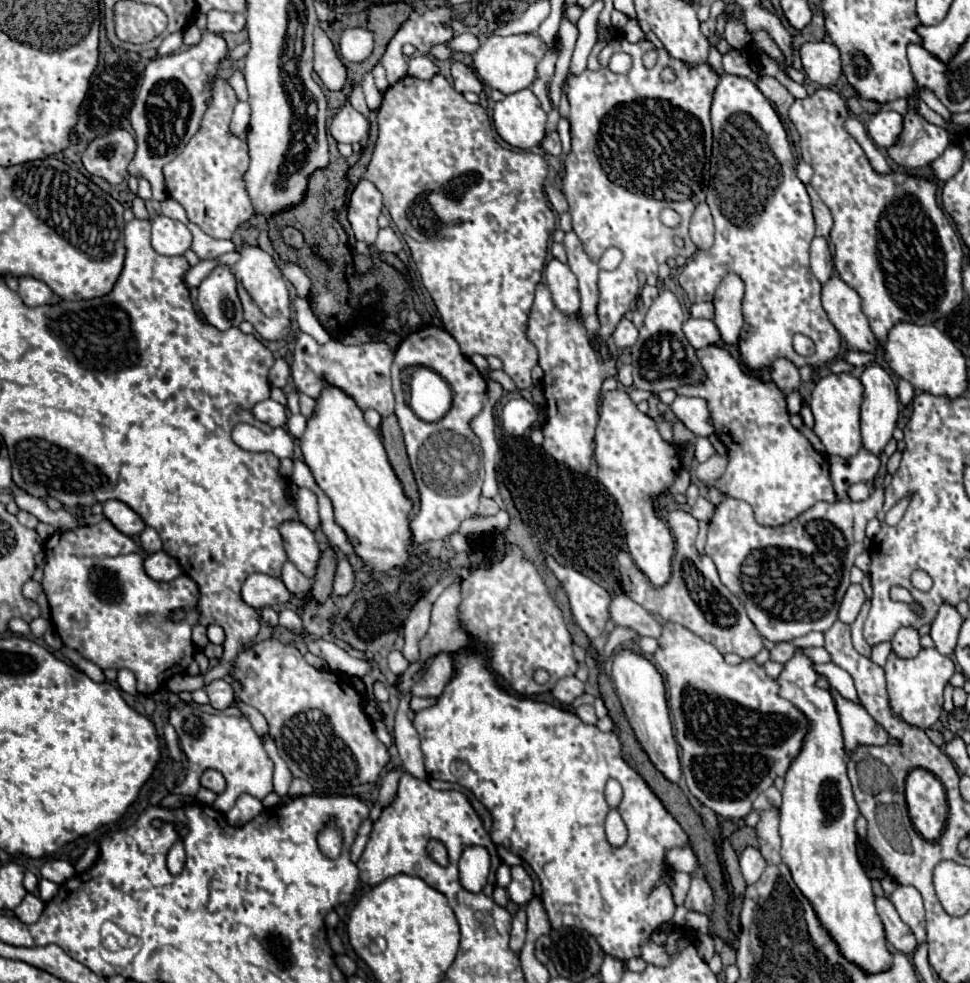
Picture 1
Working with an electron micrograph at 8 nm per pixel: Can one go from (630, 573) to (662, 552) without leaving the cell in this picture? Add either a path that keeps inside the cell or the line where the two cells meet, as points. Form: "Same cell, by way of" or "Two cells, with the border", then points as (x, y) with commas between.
Two cells, with the border (628, 552), (633, 558), (635, 565), (641, 569), (654, 586), (662, 587), (665, 585), (671, 578), (672, 560), (676, 553), (675, 538), (666, 519)

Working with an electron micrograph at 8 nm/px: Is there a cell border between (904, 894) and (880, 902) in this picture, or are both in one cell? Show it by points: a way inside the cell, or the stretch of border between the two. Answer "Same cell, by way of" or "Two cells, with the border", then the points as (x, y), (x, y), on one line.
Two cells, with the border (889, 898), (901, 919), (913, 930), (918, 945)

